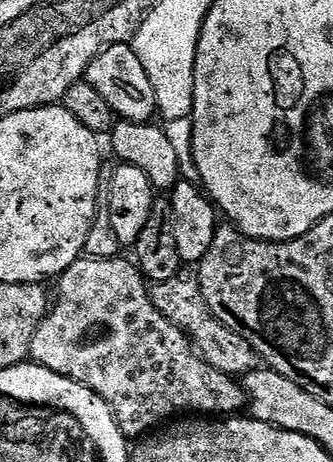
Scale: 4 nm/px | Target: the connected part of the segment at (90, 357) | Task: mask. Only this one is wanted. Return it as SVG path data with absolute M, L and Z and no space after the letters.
M124 256L99 259L98 261L78 259L75 263L71 263L71 267L67 267L60 277L56 278L55 285L57 285L57 293L55 289L55 300L52 302L51 312L42 319L39 327L35 331L33 342L29 348L29 357L38 365L47 367L64 377L69 377L71 380L77 381L80 385L86 385L92 393L99 395L105 400L111 407L111 411L119 423L122 435L127 439L134 439L133 437L137 437L136 439L144 438L150 431L172 422L178 415L240 414L246 408L247 394L239 384L238 378L230 377L228 373L224 373L223 371L215 371L215 367L211 367L199 356L193 342L186 337L184 331L175 323L171 323L171 319L167 319L153 306L151 289L145 277L142 276L141 270L138 269L132 260L125 260L126 258Z

